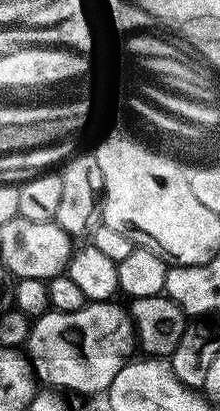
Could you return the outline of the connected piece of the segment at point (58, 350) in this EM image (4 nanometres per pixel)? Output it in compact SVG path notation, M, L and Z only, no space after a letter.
M119 301L88 302L78 312L58 312L49 309L47 314L35 319L26 343L26 353L32 360L41 383L63 391L78 390L82 394L100 394L118 376L118 372L133 357L132 346L137 345L136 328L132 324L131 313L119 306Z

